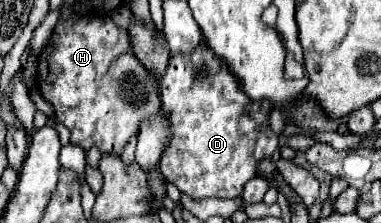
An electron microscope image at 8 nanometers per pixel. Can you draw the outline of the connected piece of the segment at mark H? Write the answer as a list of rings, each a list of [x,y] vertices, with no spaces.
[[[111,16],[61,18],[39,54],[37,82],[41,96],[53,104],[57,122],[69,128],[71,144],[85,150],[99,146],[103,154],[121,156],[141,120],[159,108],[157,76],[135,58],[127,30],[119,28]]]

